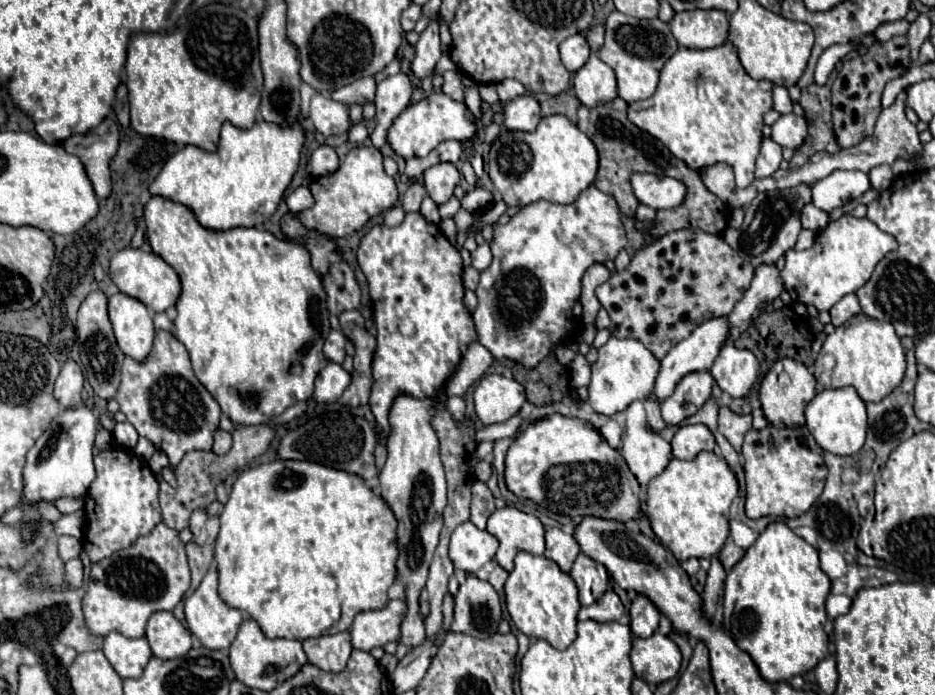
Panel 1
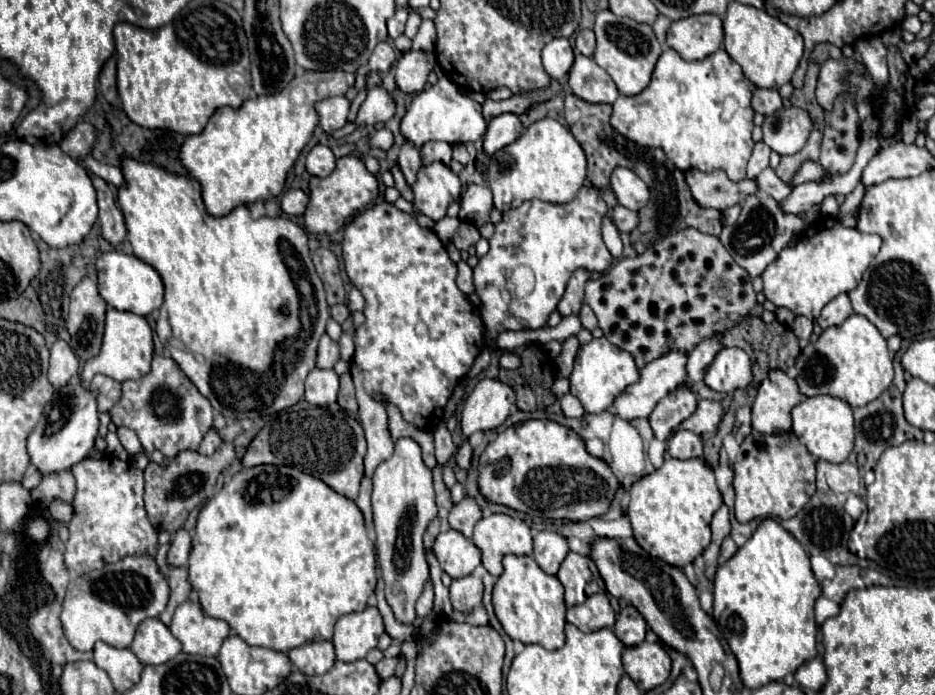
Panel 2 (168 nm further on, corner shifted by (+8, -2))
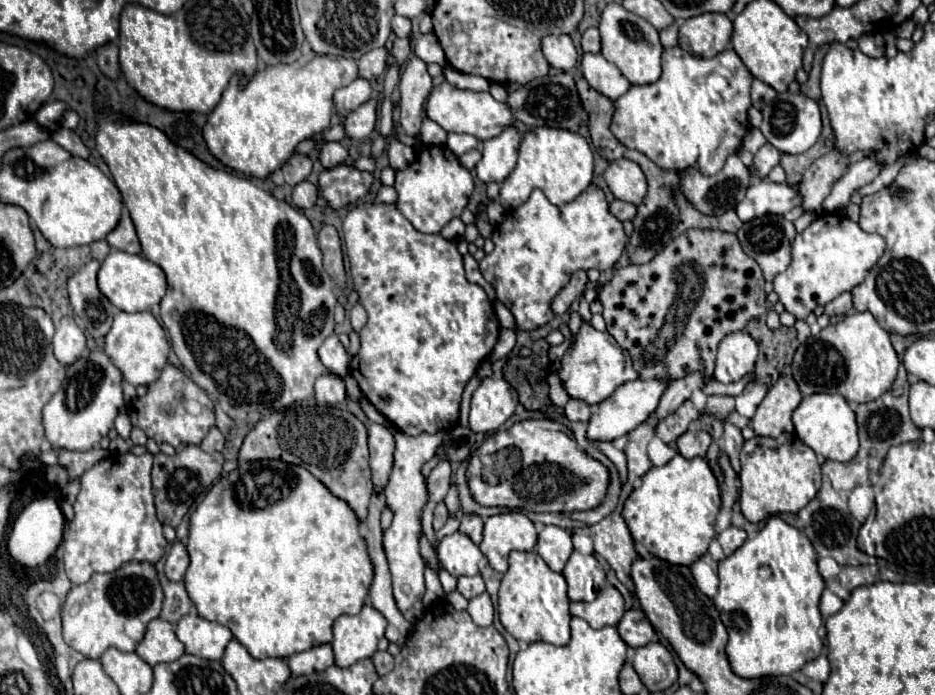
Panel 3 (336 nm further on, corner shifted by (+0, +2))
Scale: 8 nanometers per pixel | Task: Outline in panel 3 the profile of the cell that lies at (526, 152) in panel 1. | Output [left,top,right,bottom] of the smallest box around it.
[499,127,593,209]

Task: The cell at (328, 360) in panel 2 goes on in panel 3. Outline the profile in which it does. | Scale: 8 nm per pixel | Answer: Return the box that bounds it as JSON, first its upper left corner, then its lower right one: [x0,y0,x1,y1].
[319,335,350,378]

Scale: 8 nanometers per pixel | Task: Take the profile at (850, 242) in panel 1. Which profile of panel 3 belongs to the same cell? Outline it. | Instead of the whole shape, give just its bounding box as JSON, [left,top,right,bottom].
[773,213,885,319]

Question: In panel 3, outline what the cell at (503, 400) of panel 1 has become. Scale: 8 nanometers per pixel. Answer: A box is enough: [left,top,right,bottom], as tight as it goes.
[469,379,517,433]

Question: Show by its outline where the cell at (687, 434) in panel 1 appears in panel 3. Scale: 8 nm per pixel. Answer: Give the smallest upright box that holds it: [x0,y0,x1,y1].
[677,429,711,459]

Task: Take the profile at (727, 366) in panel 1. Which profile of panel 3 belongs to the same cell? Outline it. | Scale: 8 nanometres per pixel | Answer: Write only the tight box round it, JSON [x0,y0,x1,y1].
[713,331,759,383]

